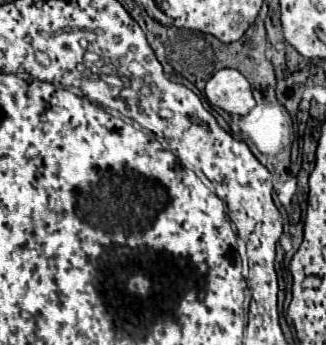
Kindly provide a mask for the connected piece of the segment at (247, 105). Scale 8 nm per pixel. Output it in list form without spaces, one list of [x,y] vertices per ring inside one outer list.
[[[222,69],[206,83],[206,97],[230,115],[248,115],[256,105],[248,79],[236,69]]]

